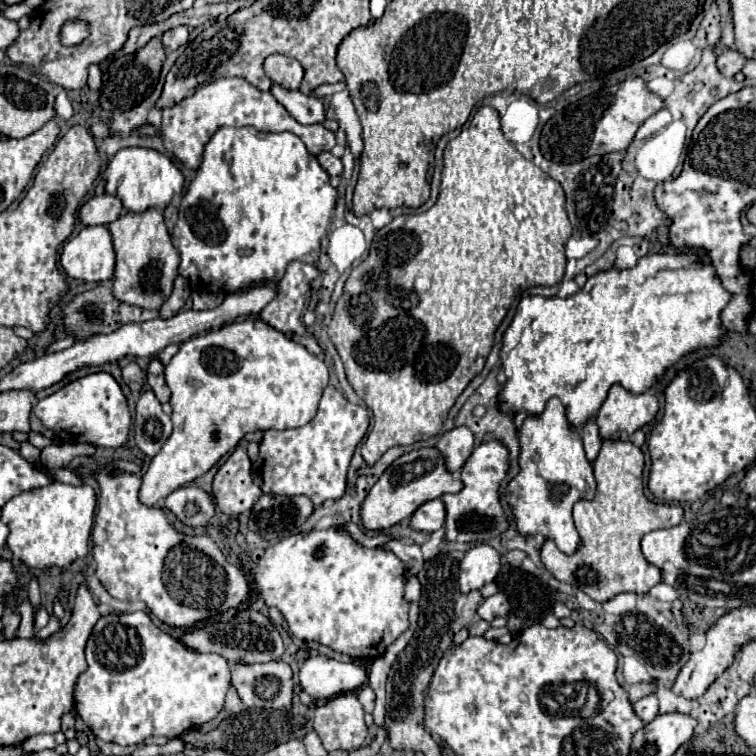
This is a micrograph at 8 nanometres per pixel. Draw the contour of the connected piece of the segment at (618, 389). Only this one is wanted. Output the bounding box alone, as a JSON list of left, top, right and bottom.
[598,384,658,438]

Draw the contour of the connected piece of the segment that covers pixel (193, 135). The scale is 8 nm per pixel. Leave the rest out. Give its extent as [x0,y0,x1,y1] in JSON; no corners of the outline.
[160,78,336,170]

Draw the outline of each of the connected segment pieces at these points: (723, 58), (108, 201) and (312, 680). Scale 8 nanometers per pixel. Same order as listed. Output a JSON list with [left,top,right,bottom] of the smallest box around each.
[[718,50,746,78],[80,194,122,226],[298,656,366,700]]

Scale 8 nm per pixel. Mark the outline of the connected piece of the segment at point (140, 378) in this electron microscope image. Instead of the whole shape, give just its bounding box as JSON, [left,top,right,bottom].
[120,362,144,392]

